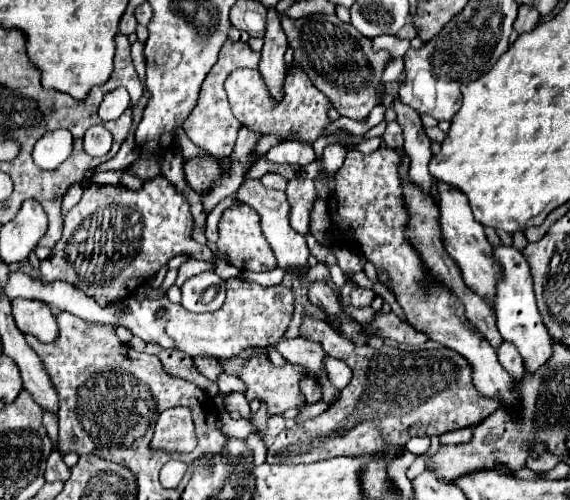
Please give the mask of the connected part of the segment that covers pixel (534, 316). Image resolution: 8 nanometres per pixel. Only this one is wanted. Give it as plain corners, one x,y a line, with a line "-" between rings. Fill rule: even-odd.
497,247
495,257
503,265
503,281
497,284
497,299
495,299
495,313
497,313
497,327
505,341
513,343
523,359
525,371
535,373
541,365
545,365
553,355
553,337
549,335
547,327
541,321
541,315
537,307
533,282
529,277
529,265
521,251
515,247

